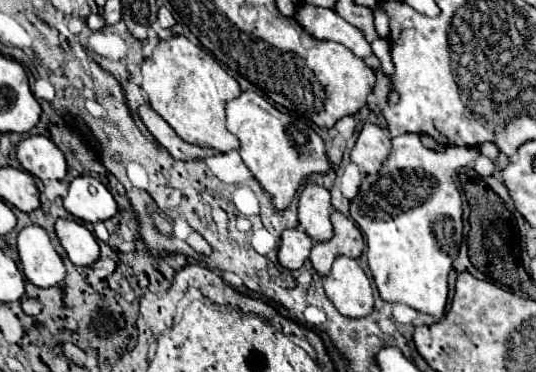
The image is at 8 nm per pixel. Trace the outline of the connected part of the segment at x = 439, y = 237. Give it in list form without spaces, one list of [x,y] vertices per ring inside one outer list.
[[[401,134],[391,140],[391,154],[383,162],[379,174],[375,178],[363,178],[359,194],[351,200],[351,218],[365,236],[369,268],[385,302],[401,302],[435,318],[445,314],[449,296],[447,276],[463,240],[463,202],[453,182],[453,172],[475,162],[477,156],[479,150],[467,146],[447,146],[443,152],[435,152],[425,148],[417,134]]]

